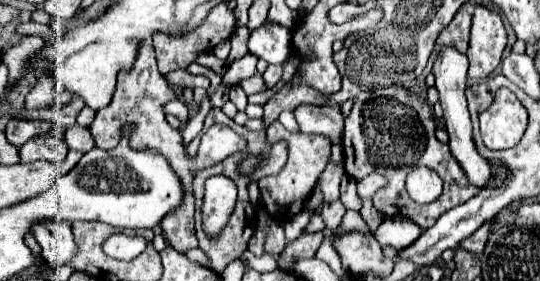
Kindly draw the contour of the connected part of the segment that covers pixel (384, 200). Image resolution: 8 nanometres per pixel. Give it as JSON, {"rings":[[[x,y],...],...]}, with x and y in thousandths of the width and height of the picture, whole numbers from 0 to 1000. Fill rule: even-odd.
{"rings":[[[717,306],[706,320],[694,320],[694,342],[669,363],[661,356],[650,406],[639,427],[639,477],[635,477],[635,562],[646,598],[639,612],[657,633],[672,641],[687,612],[706,612],[720,633],[720,655],[691,690],[691,733],[709,762],[720,769],[720,740],[731,740],[743,769],[761,776],[772,804],[791,819],[809,790],[817,762],[835,747],[839,733],[850,733],[887,690],[891,676],[872,662],[846,584],[846,569],[835,555],[831,520],[817,512],[806,491],[806,420],[791,370],[791,356],[772,335],[757,327],[746,306]],[[765,591],[794,591],[802,598],[817,641],[820,641],[820,690],[809,719],[798,726],[769,726],[761,719],[754,676],[750,676],[750,626]]]}

